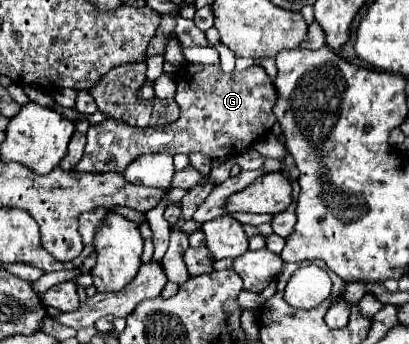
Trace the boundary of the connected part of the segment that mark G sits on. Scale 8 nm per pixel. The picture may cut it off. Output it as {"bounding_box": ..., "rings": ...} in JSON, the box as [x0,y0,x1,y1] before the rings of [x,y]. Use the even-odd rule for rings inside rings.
{"bounding_box":[73,64,277,172],"rings":[[[185,64],[175,72],[175,100],[181,108],[177,122],[159,128],[131,128],[123,120],[107,118],[87,130],[87,146],[83,160],[73,168],[77,172],[123,172],[135,158],[147,152],[193,154],[203,152],[211,158],[241,154],[259,136],[267,134],[275,124],[271,112],[277,102],[277,92],[261,66],[251,66],[243,72],[225,74],[219,64]]]}

